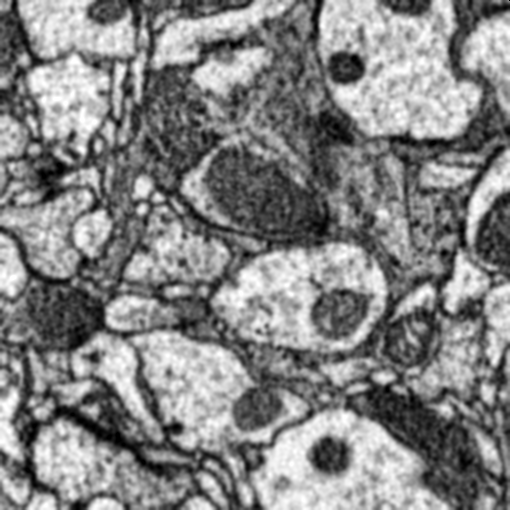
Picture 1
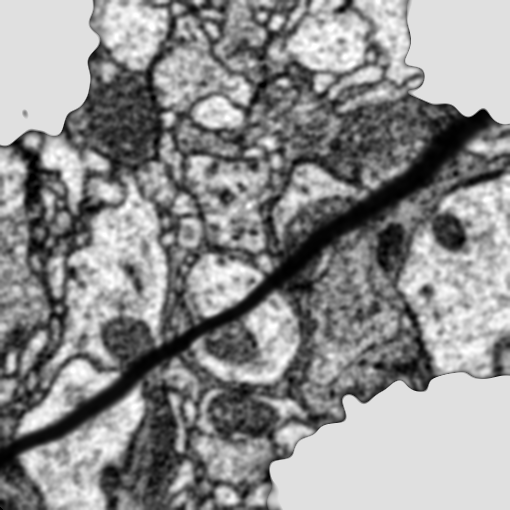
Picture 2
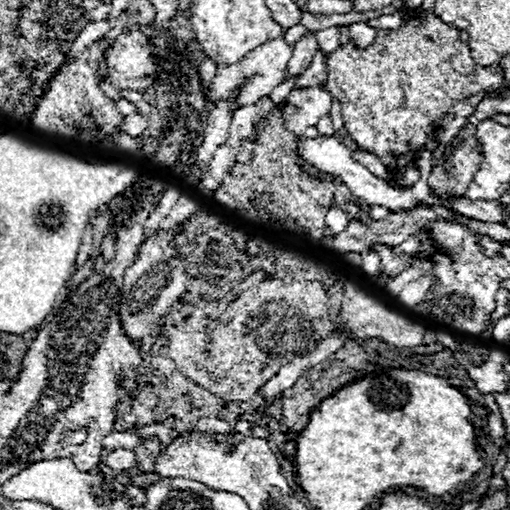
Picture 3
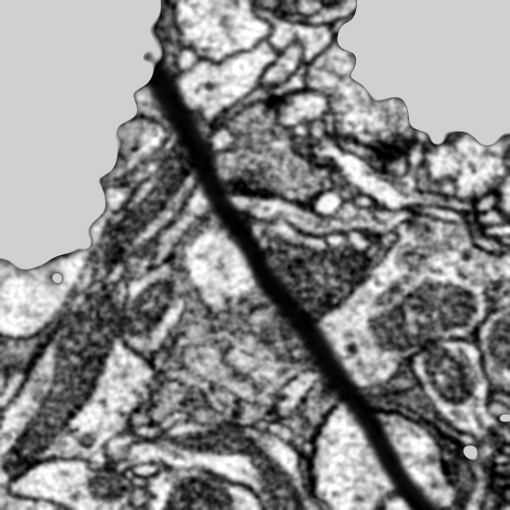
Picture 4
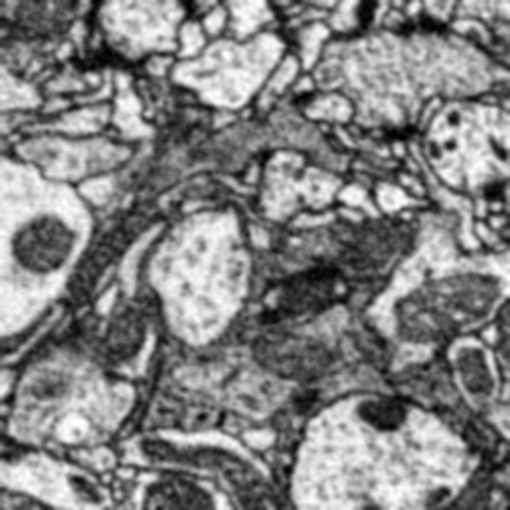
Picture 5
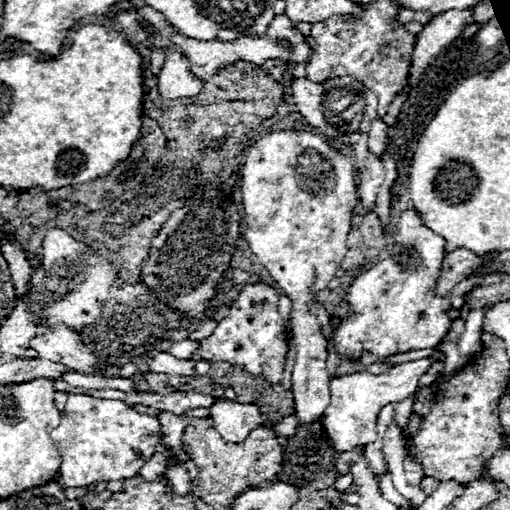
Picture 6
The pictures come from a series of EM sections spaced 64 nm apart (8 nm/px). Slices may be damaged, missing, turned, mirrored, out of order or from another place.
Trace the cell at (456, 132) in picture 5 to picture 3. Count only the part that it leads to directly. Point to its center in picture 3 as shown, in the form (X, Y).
(497, 175)

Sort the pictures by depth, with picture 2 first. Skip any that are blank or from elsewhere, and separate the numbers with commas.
2, 1, 6, 5, 4, 3

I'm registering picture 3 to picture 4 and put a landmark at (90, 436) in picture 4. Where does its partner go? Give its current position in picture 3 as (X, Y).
(81, 435)

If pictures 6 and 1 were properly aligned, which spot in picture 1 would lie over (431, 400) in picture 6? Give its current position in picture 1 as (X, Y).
(112, 433)

